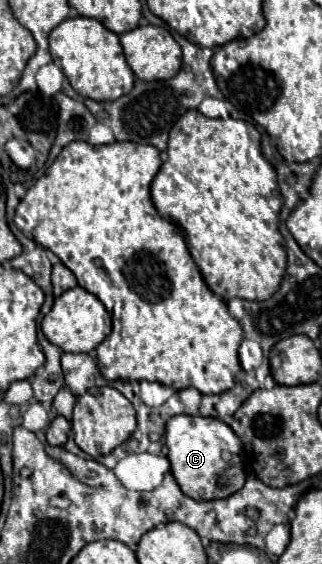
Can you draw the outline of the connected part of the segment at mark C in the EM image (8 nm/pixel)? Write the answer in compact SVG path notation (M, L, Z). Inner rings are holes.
M179 414L169 418L165 440L167 440L167 458L171 462L171 472L183 494L191 496L193 500L227 498L245 484L245 472L241 460L243 446L241 440L225 422L217 418ZM221 474L227 474L231 478L229 488L219 486Z

